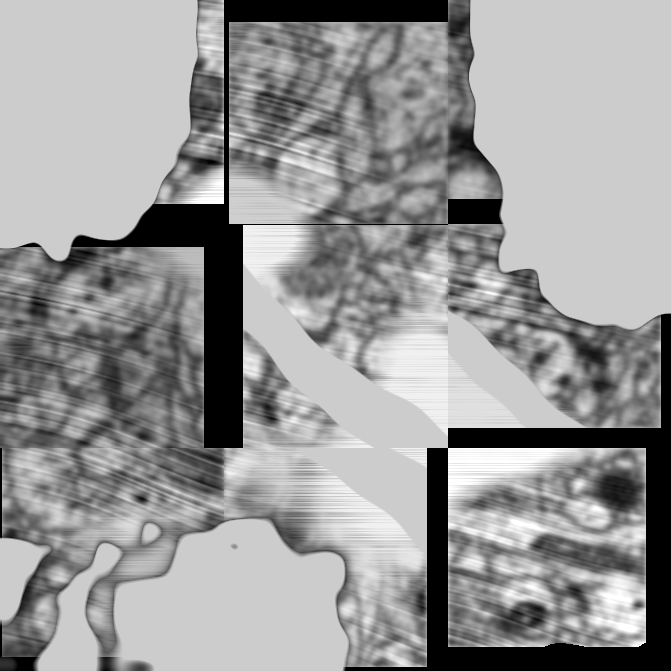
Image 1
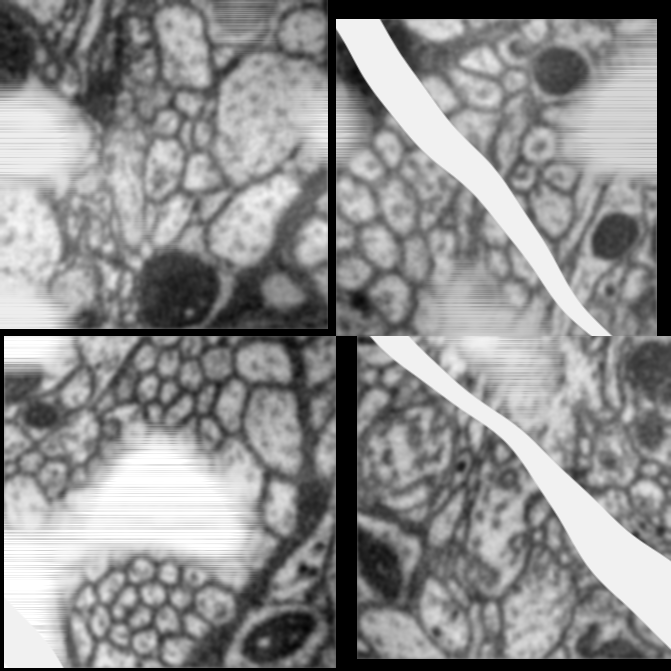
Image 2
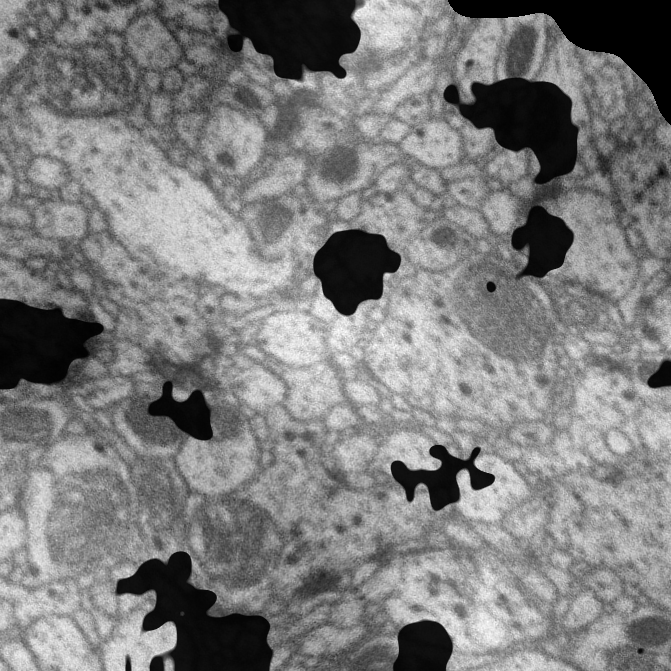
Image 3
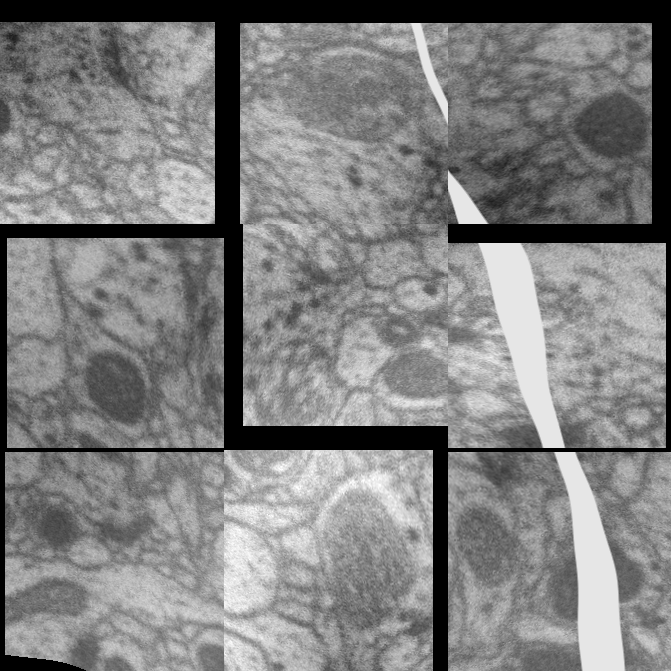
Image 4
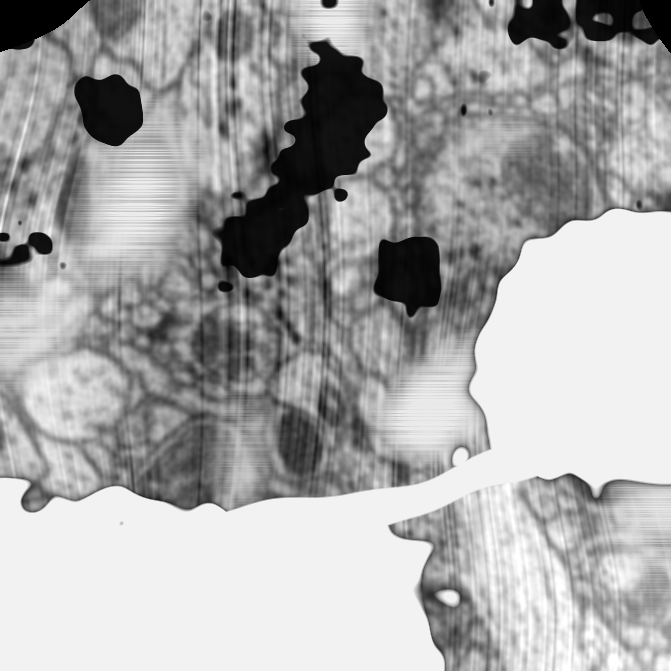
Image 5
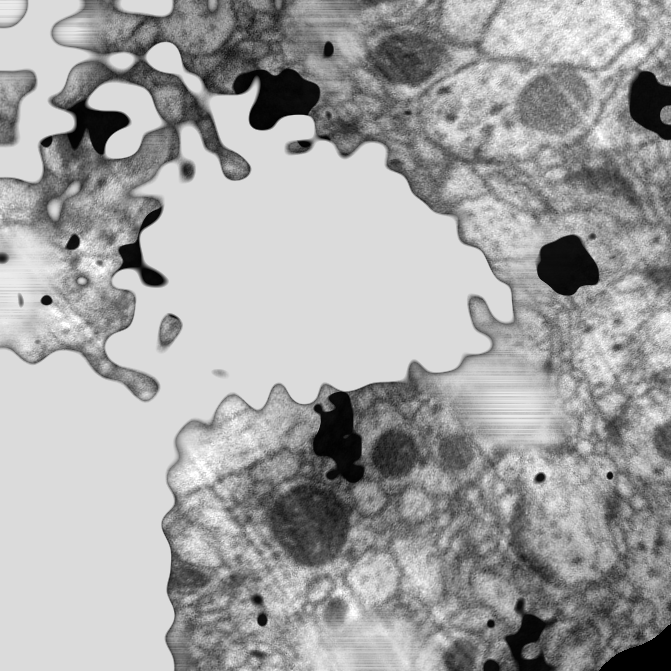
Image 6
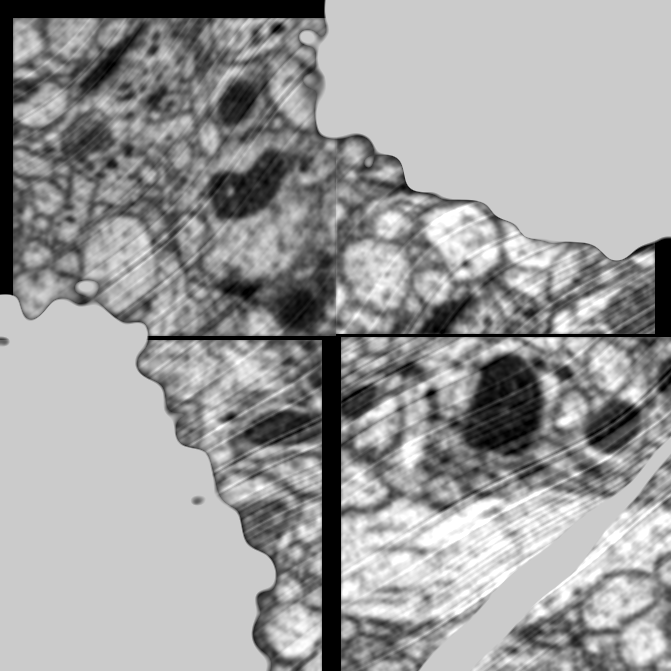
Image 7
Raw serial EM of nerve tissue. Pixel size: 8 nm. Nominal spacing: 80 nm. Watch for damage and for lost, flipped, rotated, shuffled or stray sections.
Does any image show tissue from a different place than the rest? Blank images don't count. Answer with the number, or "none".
2

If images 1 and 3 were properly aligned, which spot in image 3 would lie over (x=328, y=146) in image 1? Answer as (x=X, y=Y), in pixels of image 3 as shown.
(x=518, y=490)

